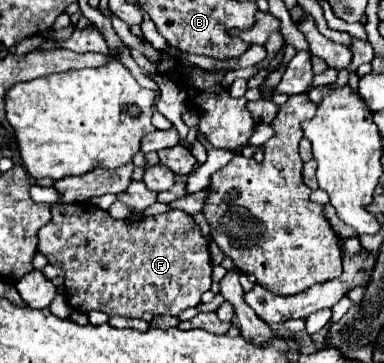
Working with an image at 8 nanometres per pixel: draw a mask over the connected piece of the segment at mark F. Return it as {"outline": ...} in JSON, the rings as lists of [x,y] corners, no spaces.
{"outline":[[[76,202],[70,206],[54,204],[52,220],[42,226],[38,236],[38,250],[50,264],[58,264],[66,270],[66,292],[72,300],[70,306],[78,312],[98,310],[108,316],[118,314],[150,322],[154,316],[178,316],[182,310],[198,306],[200,296],[212,286],[208,238],[200,232],[194,218],[182,210],[168,210],[164,214],[128,224],[124,220],[114,220],[106,210],[100,210],[92,202]]]}

